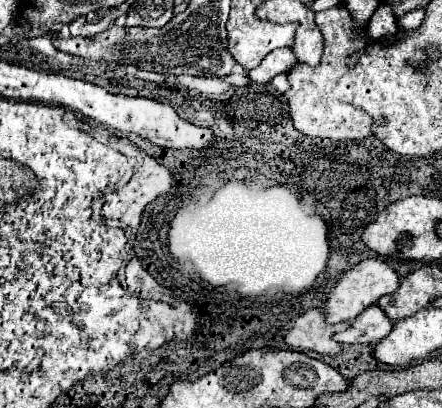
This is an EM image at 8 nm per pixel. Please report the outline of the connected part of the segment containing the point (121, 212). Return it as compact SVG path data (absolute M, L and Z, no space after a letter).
M145 156L143 166L135 172L135 176L125 184L123 188L105 194L103 200L103 218L117 218L113 220L125 220L123 224L129 226L133 233L137 232L139 222L141 222L141 212L143 208L155 200L159 194L165 194L171 188L173 176L169 174L167 168L159 166L153 158Z

